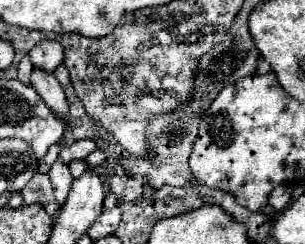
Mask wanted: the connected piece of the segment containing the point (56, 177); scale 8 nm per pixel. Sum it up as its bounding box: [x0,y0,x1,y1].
[49,159,73,205]

